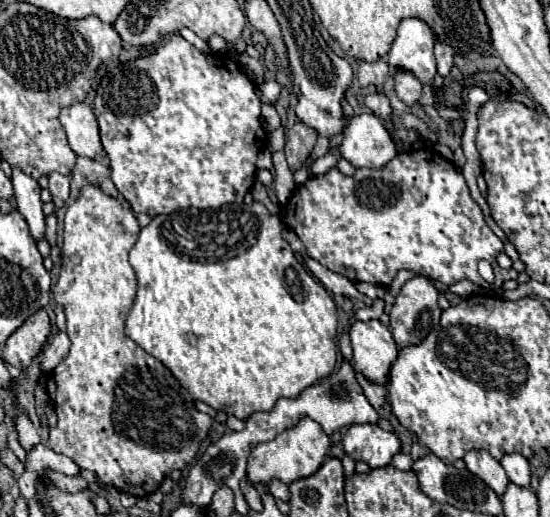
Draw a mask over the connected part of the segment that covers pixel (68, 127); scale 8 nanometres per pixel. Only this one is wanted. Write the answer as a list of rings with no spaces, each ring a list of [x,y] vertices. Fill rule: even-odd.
[[[75,103],[75,105],[63,107],[59,113],[59,121],[69,137],[71,149],[79,157],[95,159],[105,153],[99,141],[99,125],[89,105]]]

